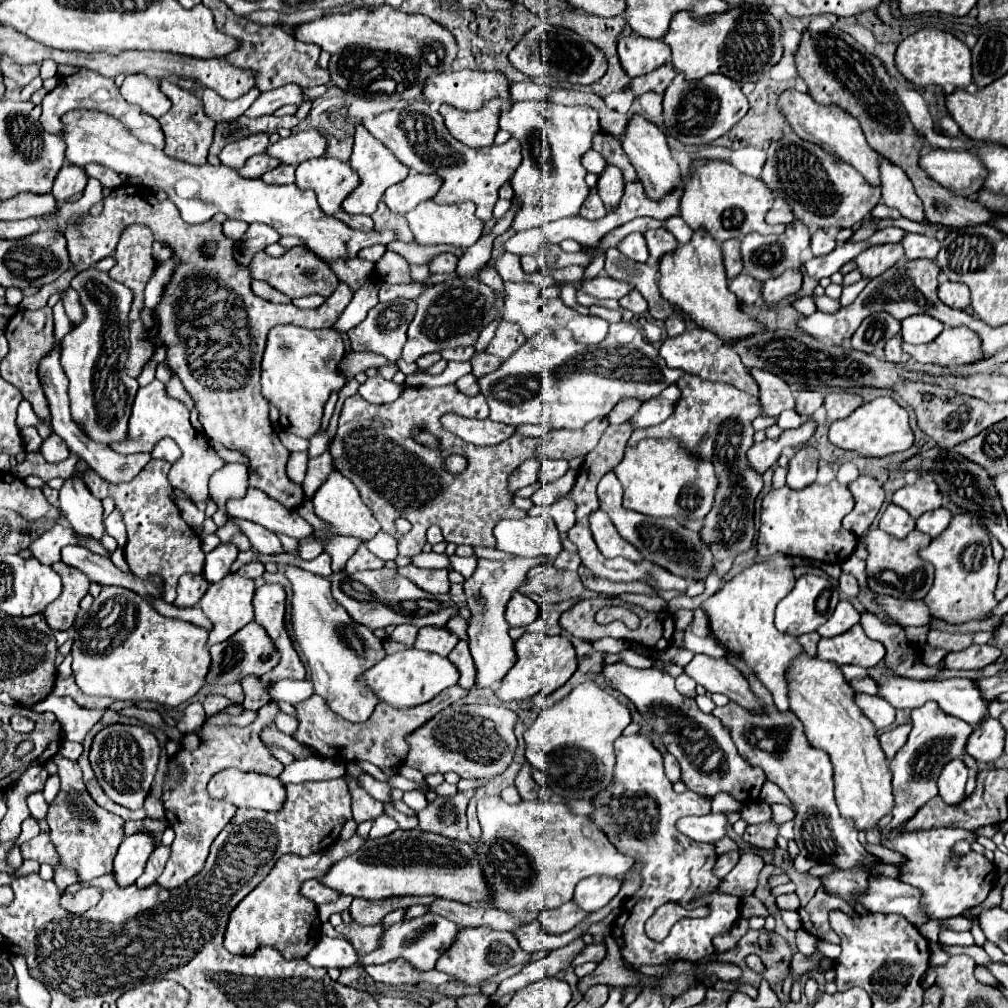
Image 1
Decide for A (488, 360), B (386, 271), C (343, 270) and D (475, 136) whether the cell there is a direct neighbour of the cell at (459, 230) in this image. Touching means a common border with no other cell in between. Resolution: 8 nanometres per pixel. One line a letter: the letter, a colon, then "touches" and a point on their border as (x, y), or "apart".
A: apart
B: apart
C: apart
D: apart

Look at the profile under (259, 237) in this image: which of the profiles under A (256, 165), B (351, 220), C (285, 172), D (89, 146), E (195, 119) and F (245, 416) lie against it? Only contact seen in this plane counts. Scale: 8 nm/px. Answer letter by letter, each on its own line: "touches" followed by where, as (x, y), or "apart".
A: apart
B: apart
C: apart
D: touches (261, 224)
E: apart
F: touches (236, 258)

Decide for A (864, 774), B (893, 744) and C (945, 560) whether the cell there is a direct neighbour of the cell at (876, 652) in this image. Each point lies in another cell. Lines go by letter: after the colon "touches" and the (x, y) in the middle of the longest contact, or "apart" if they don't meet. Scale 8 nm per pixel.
A: touches (828, 660)
B: apart
C: apart

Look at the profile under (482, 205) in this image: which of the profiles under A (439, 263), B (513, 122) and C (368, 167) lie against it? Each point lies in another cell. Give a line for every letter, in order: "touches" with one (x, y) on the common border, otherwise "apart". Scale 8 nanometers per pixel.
A: apart
B: touches (521, 155)
C: touches (385, 146)

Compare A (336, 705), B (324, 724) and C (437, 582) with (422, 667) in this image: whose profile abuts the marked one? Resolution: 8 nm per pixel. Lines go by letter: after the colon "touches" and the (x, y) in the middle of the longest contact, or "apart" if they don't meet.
A: touches (364, 684)
B: touches (417, 705)
C: apart

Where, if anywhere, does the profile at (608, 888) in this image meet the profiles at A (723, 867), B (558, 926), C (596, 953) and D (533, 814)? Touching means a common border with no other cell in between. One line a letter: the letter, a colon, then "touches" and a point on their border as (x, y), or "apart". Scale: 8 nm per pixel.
A: apart
B: touches (579, 906)
C: apart
D: touches (590, 876)

